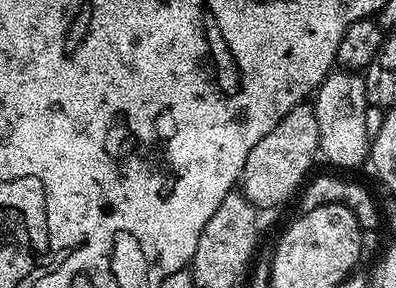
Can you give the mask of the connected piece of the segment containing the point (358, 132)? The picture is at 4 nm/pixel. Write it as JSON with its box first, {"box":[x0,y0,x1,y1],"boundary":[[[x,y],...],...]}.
{"box":[312,70,370,168],"boundary":[[[352,70],[329,72],[314,93],[312,104],[318,118],[319,155],[324,156],[336,168],[356,168],[370,156],[370,128],[368,132],[368,112],[370,105],[366,99],[363,75]]]}

